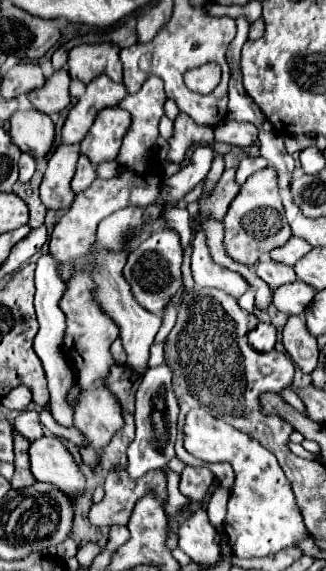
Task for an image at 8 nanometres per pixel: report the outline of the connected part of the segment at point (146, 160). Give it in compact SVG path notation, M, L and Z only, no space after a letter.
M148 76L148 80L142 84L142 88L136 94L128 94L120 102L120 106L132 114L132 124L126 136L122 138L122 146L116 156L116 162L120 166L118 176L108 180L96 178L90 188L86 188L84 192L78 192L70 210L58 220L58 224L50 234L48 254L56 260L58 274L64 282L68 282L74 272L74 266L76 266L74 260L84 258L96 248L96 226L102 218L128 206L142 208L144 220L154 220L162 214L162 206L158 204L158 194L162 188L162 172L152 168L160 168L156 140L160 136L158 122L164 116L164 102L166 102L164 86L162 86L162 80L156 76Z

